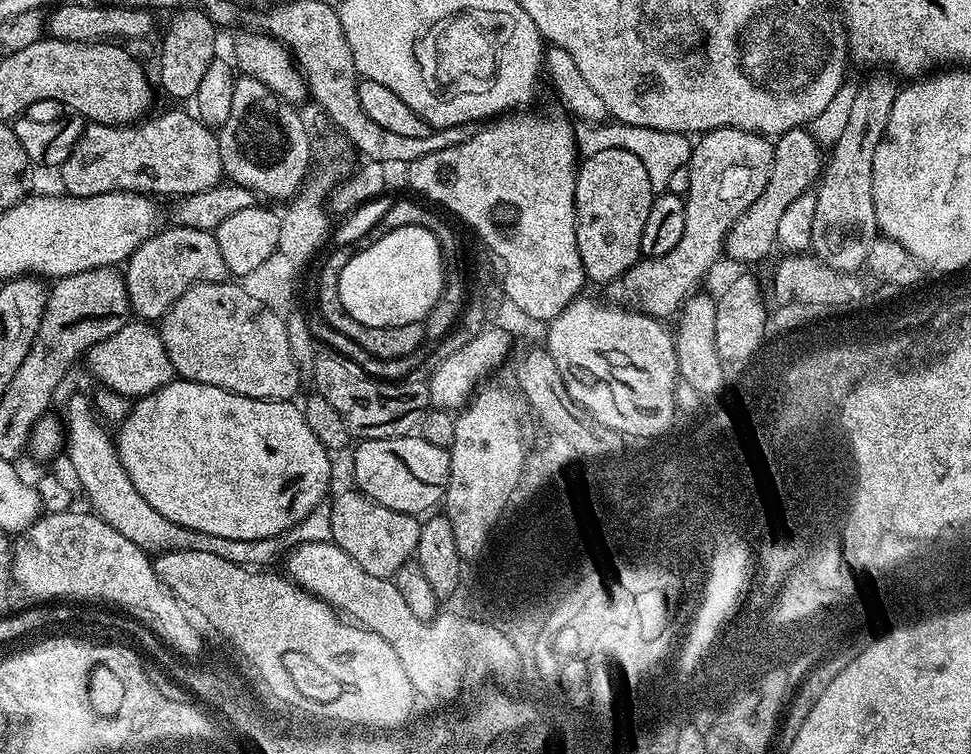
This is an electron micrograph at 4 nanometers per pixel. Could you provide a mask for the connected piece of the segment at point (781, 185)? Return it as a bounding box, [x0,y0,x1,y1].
[726,127,825,264]

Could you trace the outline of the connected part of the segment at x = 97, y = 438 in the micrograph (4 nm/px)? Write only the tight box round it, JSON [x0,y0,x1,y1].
[66,400,281,566]

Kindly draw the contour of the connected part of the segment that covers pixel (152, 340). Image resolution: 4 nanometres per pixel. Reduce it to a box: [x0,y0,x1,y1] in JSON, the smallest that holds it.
[86,319,174,398]

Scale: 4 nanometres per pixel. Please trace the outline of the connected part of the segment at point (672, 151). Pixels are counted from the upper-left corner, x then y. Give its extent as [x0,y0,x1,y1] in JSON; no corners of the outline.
[573,120,692,191]

